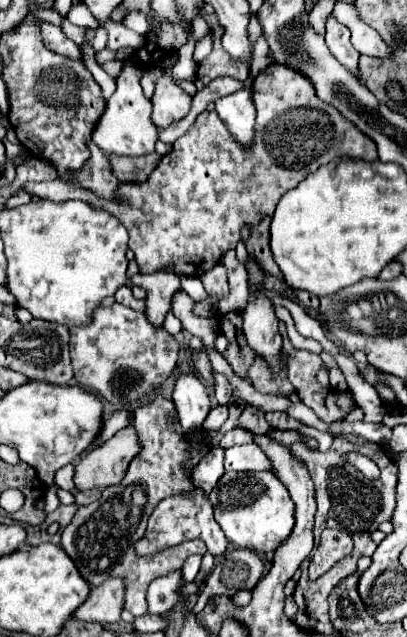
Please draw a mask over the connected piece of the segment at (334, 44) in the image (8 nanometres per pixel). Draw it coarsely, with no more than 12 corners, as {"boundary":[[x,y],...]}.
{"boundary":[[328,18],[326,46],[334,58],[360,78],[360,52],[350,42],[350,30]]}

